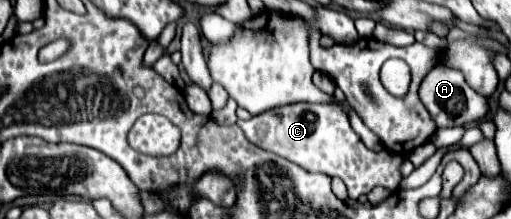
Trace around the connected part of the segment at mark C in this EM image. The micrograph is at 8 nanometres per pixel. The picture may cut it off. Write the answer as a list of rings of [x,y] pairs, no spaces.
[[[294,103],[266,111],[248,121],[238,121],[244,135],[260,149],[272,151],[306,171],[324,173],[328,177],[340,177],[348,189],[350,199],[358,199],[362,193],[370,193],[374,187],[382,185],[396,191],[402,181],[400,165],[402,155],[392,155],[382,149],[378,153],[370,151],[360,137],[350,127],[346,111],[340,105],[318,105],[318,103]]]

